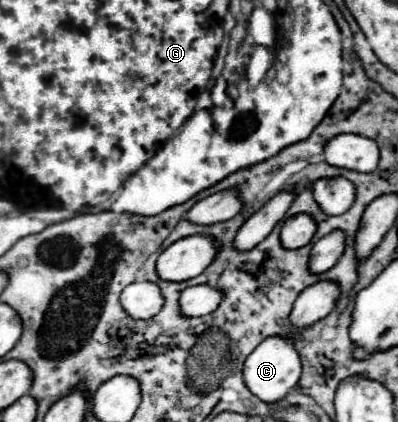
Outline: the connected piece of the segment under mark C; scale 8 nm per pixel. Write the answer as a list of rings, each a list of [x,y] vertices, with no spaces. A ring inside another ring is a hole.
[[[271,336],[265,338],[245,360],[243,364],[243,380],[245,386],[263,402],[275,404],[287,396],[289,390],[297,386],[301,374],[301,356],[295,350],[295,344],[289,338],[281,336]]]

